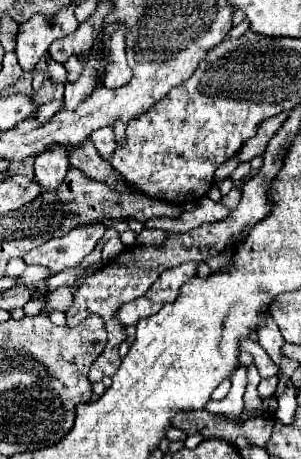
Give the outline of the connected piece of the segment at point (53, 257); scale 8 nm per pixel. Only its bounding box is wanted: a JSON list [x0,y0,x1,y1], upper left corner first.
[24,225,106,277]

